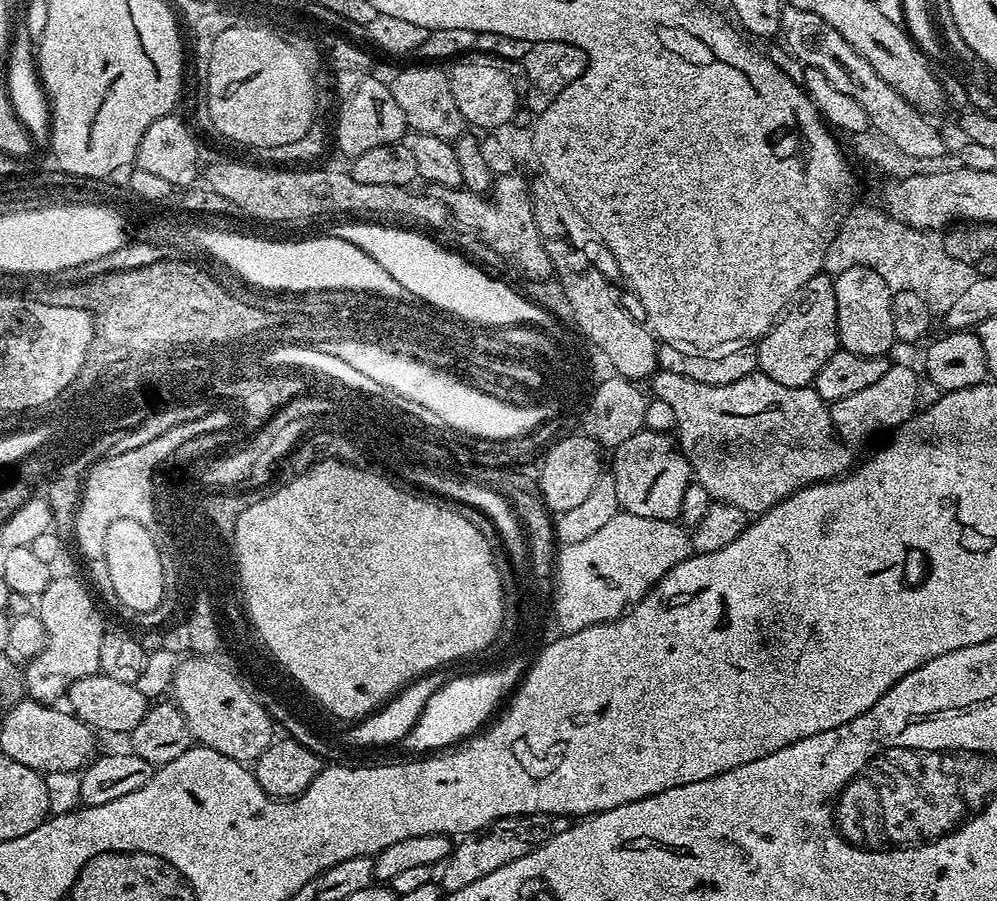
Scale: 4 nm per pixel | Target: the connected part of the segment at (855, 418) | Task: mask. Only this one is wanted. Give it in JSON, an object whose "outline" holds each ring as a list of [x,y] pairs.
{"outline":[[[893,363],[871,386],[865,386],[863,390],[857,390],[855,394],[849,394],[846,398],[838,398],[831,401],[832,421],[836,427],[836,435],[849,446],[860,444],[879,432],[891,433],[903,424],[911,420],[917,411],[916,399],[920,396],[920,380],[912,368],[904,364]]]}

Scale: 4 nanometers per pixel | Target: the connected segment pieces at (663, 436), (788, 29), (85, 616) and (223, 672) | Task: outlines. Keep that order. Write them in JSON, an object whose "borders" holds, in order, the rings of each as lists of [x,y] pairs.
{"borders":[[[[642,430],[611,453],[610,471],[614,478],[614,490],[618,490],[621,509],[638,518],[679,521],[682,497],[686,486],[693,483],[692,467],[680,451],[677,441],[668,432]]],[[[785,7],[780,14],[779,35],[784,47],[801,64],[814,70],[822,70],[822,74],[826,74],[828,81],[834,85],[834,90],[850,94],[854,102],[858,102],[858,106],[866,110],[869,125],[875,131],[886,134],[903,153],[918,159],[937,159],[945,155],[941,129],[936,129],[925,113],[906,102],[906,98],[902,98],[902,94],[894,90],[894,86],[882,82],[874,66],[870,66],[870,62],[866,62],[866,58],[862,58],[862,54],[858,54],[858,50],[854,50],[854,46],[850,46],[850,42],[846,42],[842,34],[834,30],[834,26],[830,26],[830,22],[822,22],[822,18],[818,18],[818,14],[810,10]]],[[[57,575],[38,598],[38,615],[46,626],[46,646],[23,669],[24,691],[31,699],[56,702],[65,695],[68,687],[78,678],[99,673],[98,649],[106,631],[104,620],[96,609],[93,593],[84,589],[80,580],[72,576]]],[[[184,656],[183,659],[179,661],[176,668],[176,673],[174,674],[171,682],[170,692],[171,694],[173,693],[176,695],[176,697],[174,697],[174,703],[176,707],[179,708],[182,718],[186,718],[186,726],[190,726],[190,730],[192,731],[192,739],[197,745],[218,750],[218,754],[226,754],[226,758],[237,760],[238,763],[245,766],[251,765],[258,759],[258,757],[260,757],[260,755],[262,755],[264,751],[266,751],[266,749],[269,748],[270,745],[272,745],[274,739],[274,733],[272,733],[272,728],[274,729],[274,721],[272,717],[269,715],[269,712],[264,707],[263,703],[261,703],[257,697],[257,701],[254,697],[252,697],[251,690],[248,689],[247,686],[244,685],[243,682],[240,681],[239,678],[227,668],[226,665],[219,664],[216,660],[207,660],[204,656],[188,656],[186,658]]]]}

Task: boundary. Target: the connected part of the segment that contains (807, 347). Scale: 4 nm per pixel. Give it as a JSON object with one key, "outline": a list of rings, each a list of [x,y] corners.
{"outline":[[[821,272],[801,288],[792,307],[787,309],[772,329],[757,341],[757,369],[782,386],[805,388],[811,385],[822,363],[836,352],[839,345],[837,334],[837,295],[831,275]]]}

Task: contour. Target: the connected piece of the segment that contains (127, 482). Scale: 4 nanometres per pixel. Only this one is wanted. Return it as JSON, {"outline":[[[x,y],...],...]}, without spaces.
{"outline":[[[216,408],[213,412],[197,414],[193,421],[182,422],[174,426],[158,438],[151,439],[149,443],[135,447],[134,450],[114,457],[105,456],[96,461],[88,469],[84,483],[80,489],[80,509],[76,515],[76,534],[74,544],[80,547],[85,561],[104,559],[104,543],[106,542],[106,530],[122,518],[130,518],[134,522],[148,520],[151,516],[151,500],[148,495],[148,475],[151,475],[152,467],[168,455],[180,441],[188,440],[188,437],[197,438],[198,435],[210,434],[211,431],[222,431],[229,427],[233,413],[224,408]]]}

